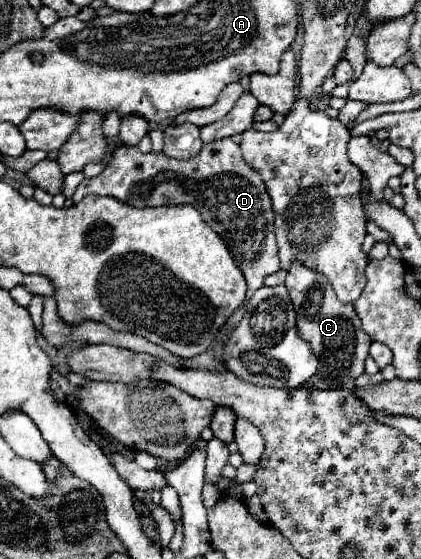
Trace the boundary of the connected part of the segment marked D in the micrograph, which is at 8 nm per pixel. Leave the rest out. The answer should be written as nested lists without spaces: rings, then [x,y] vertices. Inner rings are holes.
[[[221,138],[215,142],[209,142],[201,148],[201,152],[189,160],[175,160],[165,156],[163,152],[149,152],[141,154],[137,146],[125,146],[121,144],[113,160],[107,164],[107,168],[93,178],[85,178],[75,194],[73,202],[79,202],[87,194],[99,194],[99,196],[113,196],[125,204],[143,208],[143,206],[161,206],[161,204],[191,204],[195,206],[203,220],[225,240],[227,248],[231,250],[235,262],[245,274],[247,280],[247,298],[253,296],[257,288],[263,286],[263,278],[267,274],[273,274],[279,270],[279,258],[277,258],[277,242],[275,242],[275,212],[271,204],[271,196],[267,194],[267,186],[261,180],[259,172],[255,172],[241,156],[239,144],[235,144],[231,138]]]

